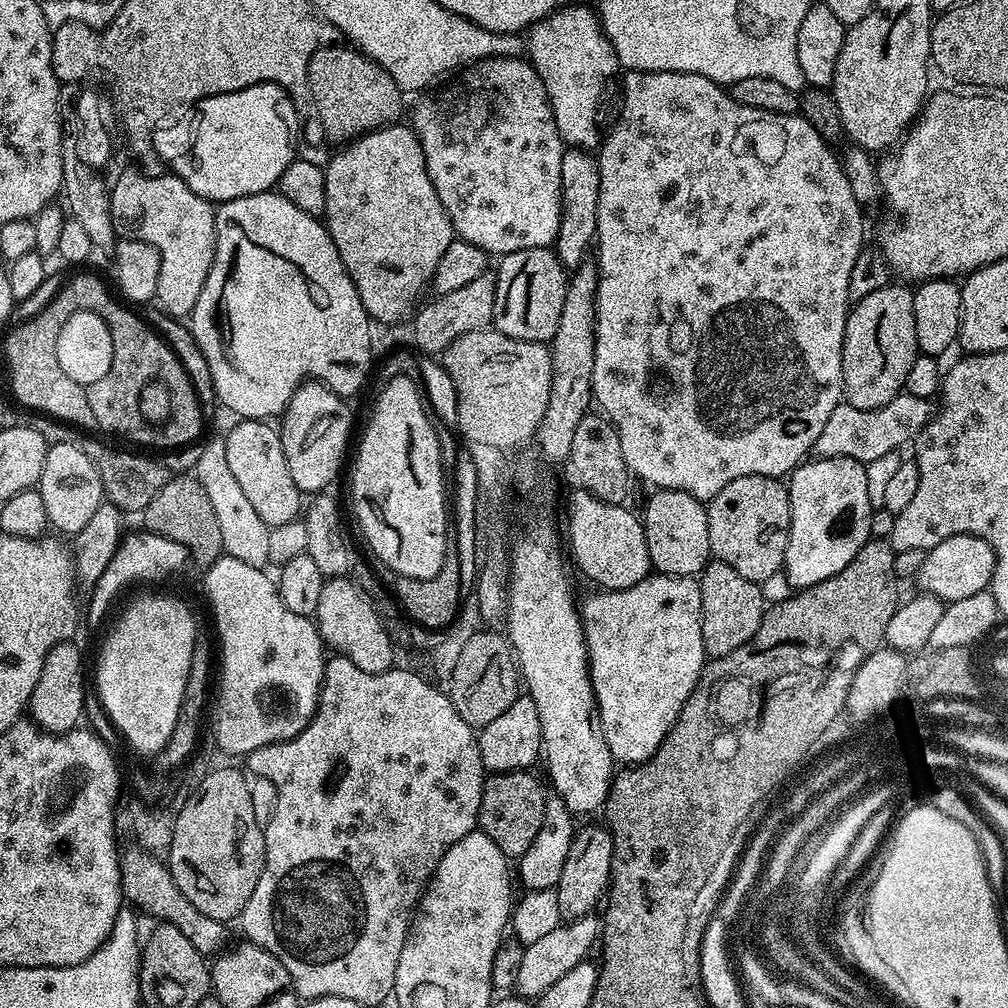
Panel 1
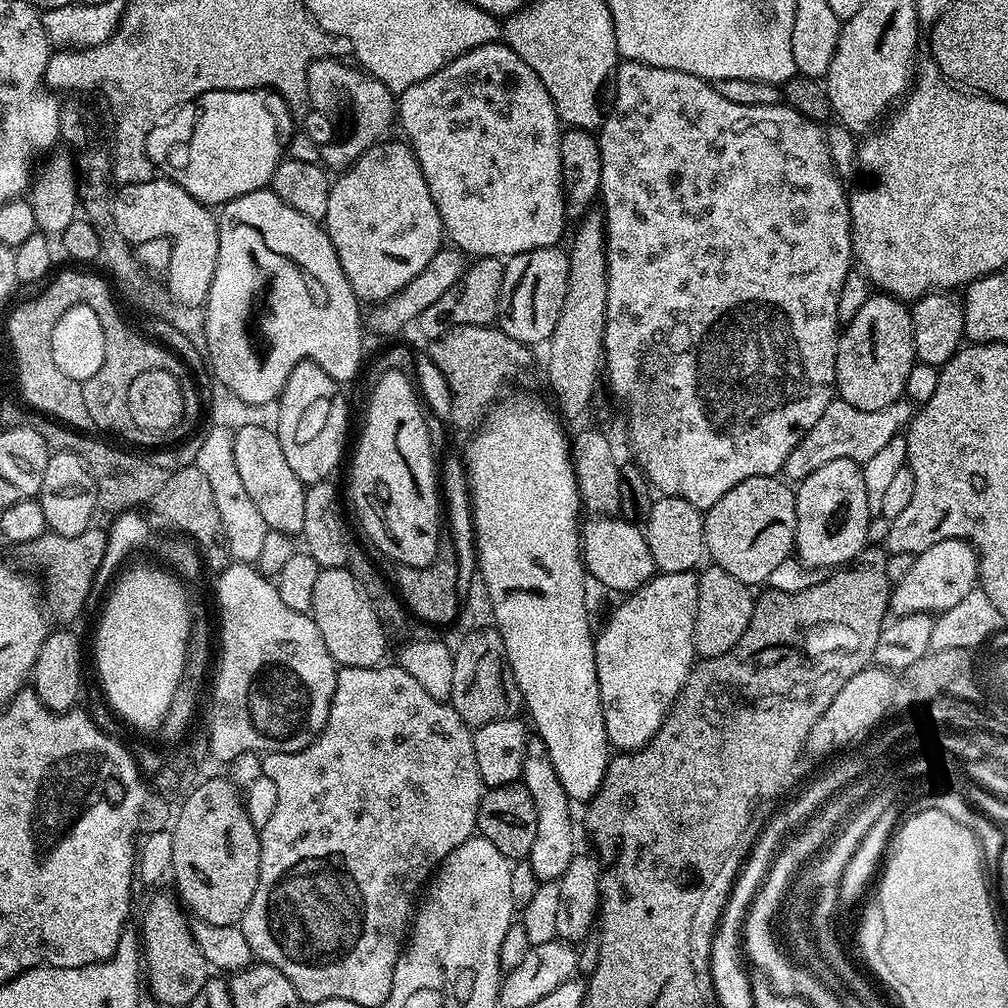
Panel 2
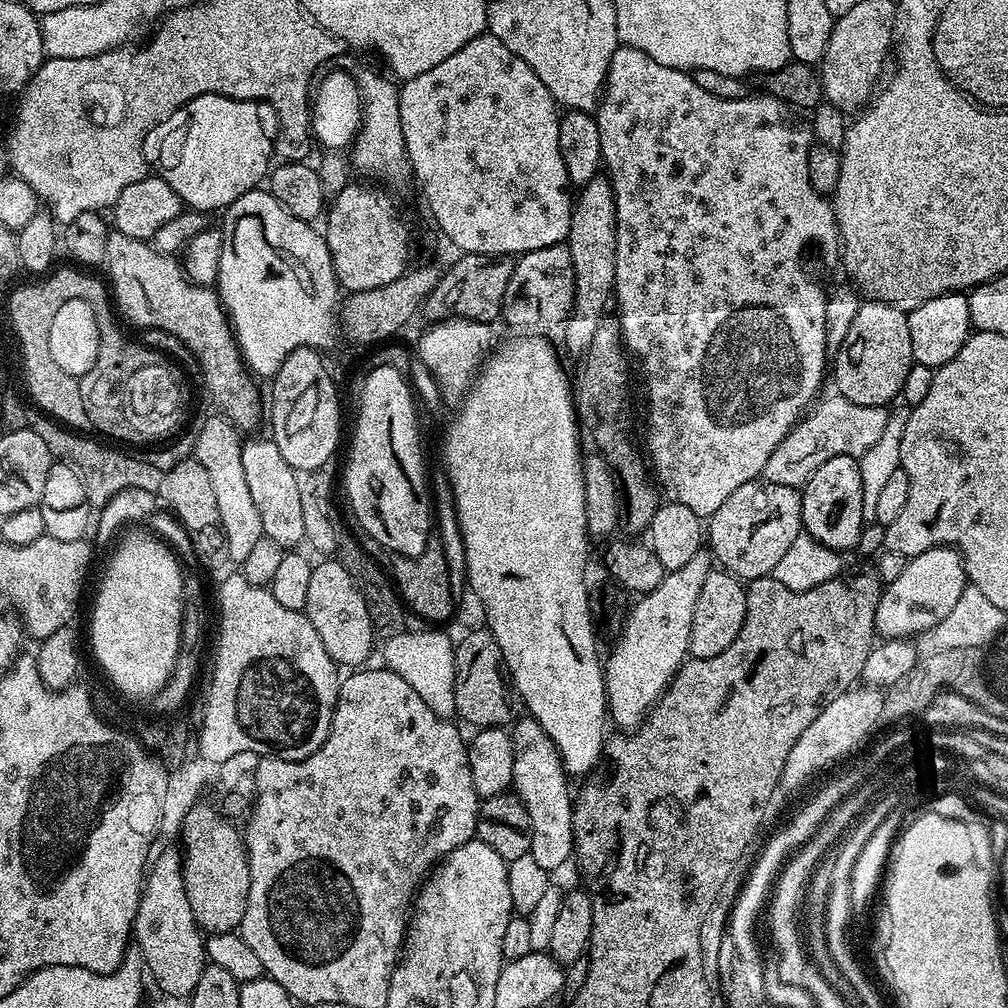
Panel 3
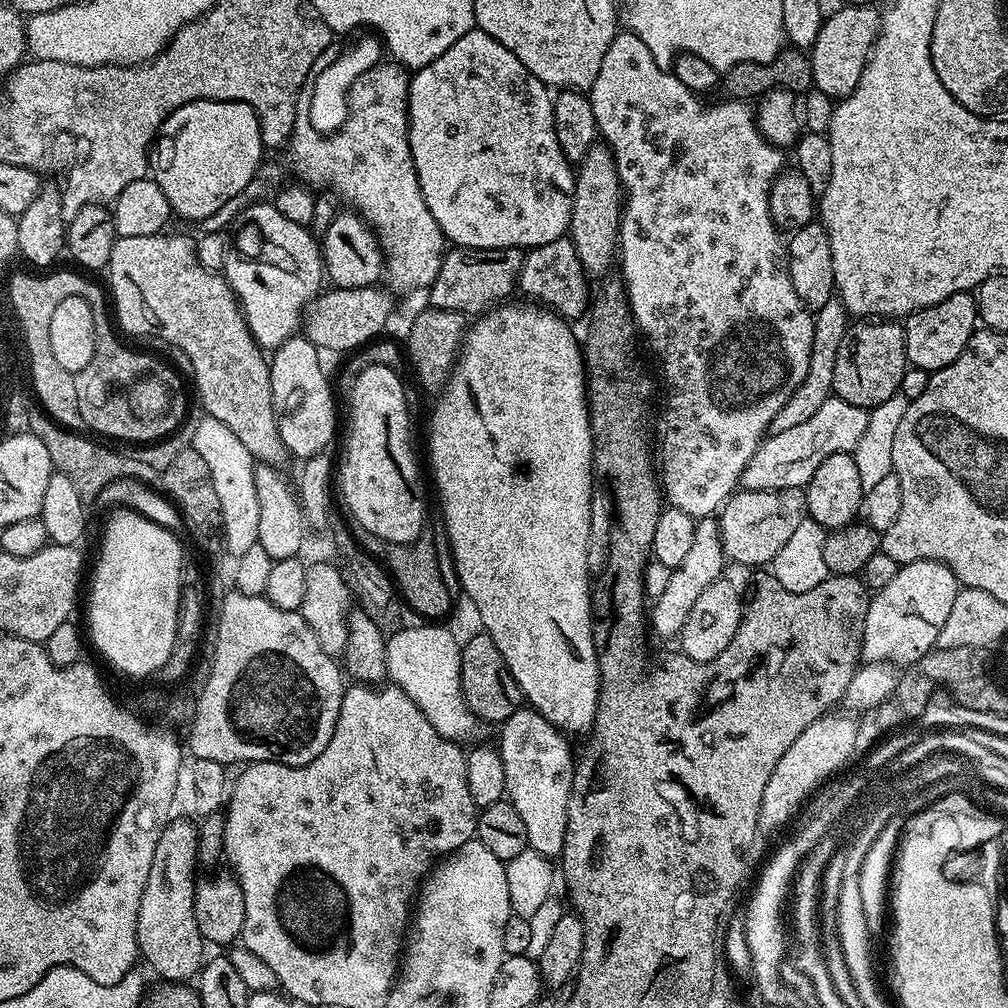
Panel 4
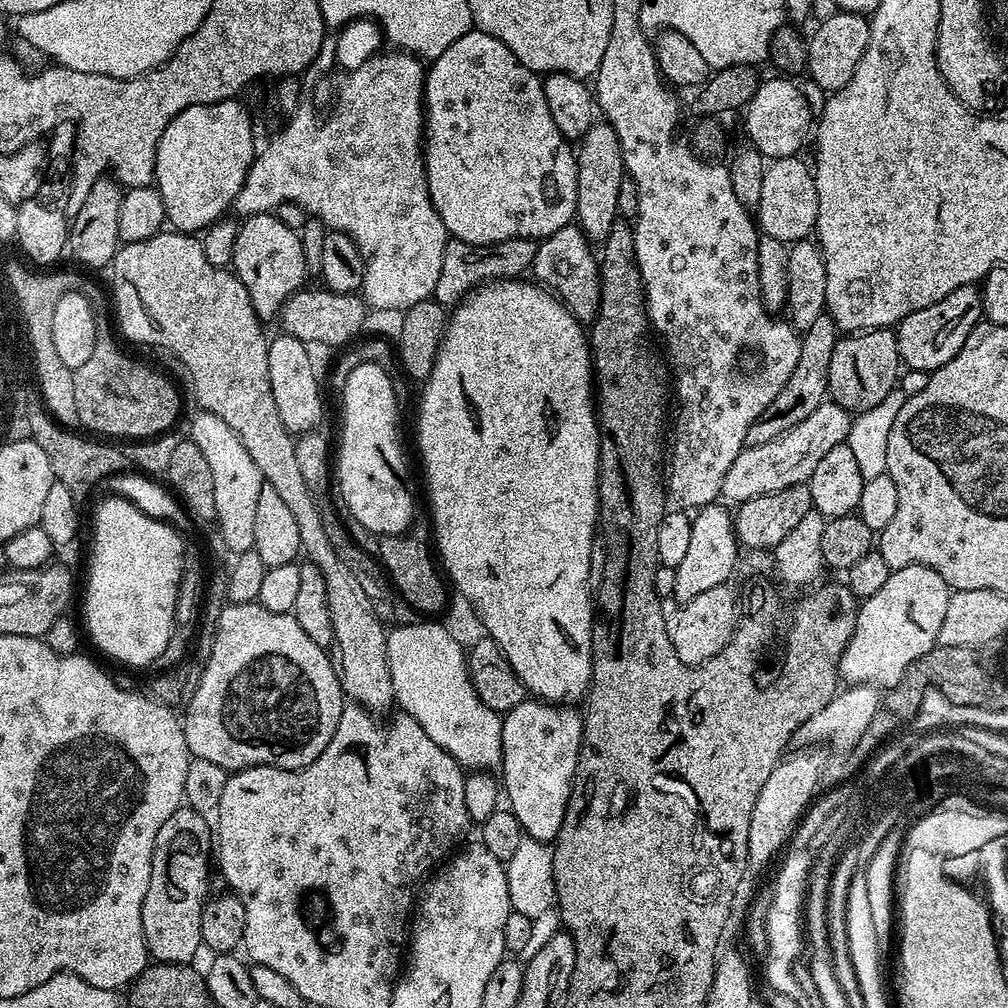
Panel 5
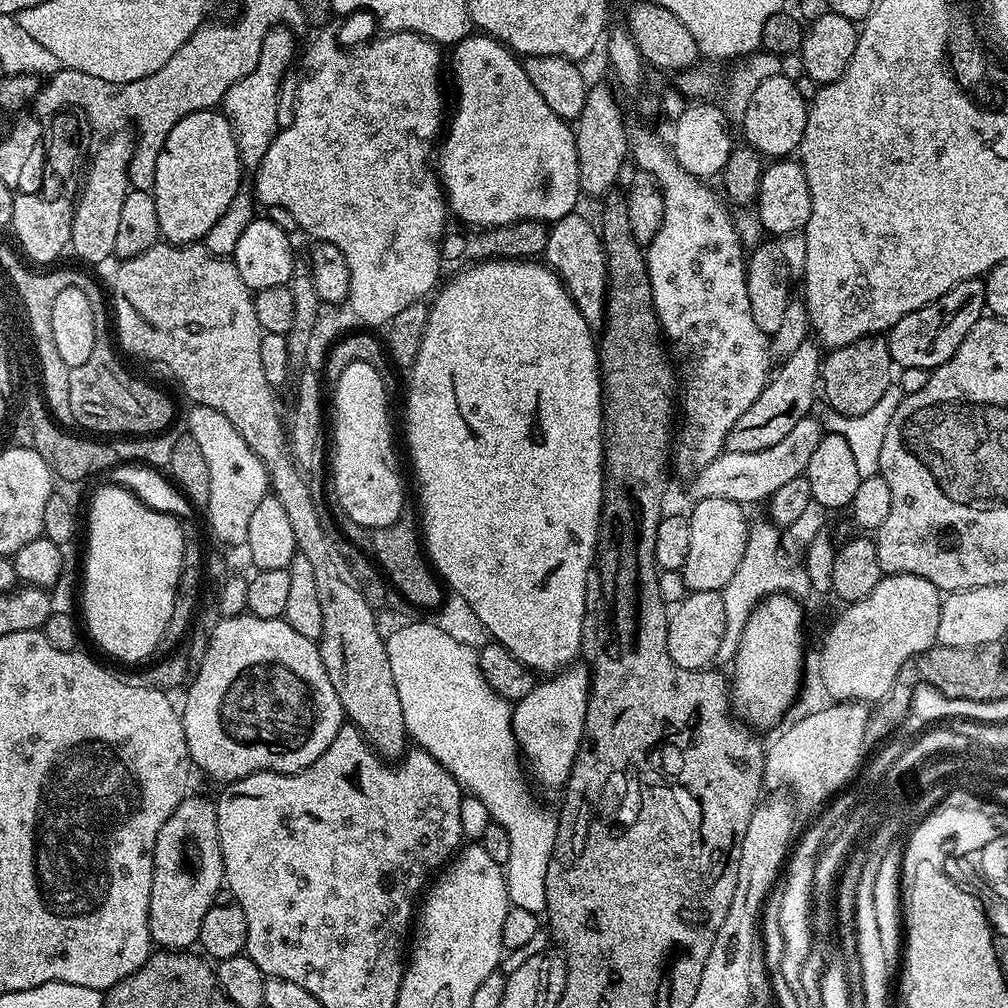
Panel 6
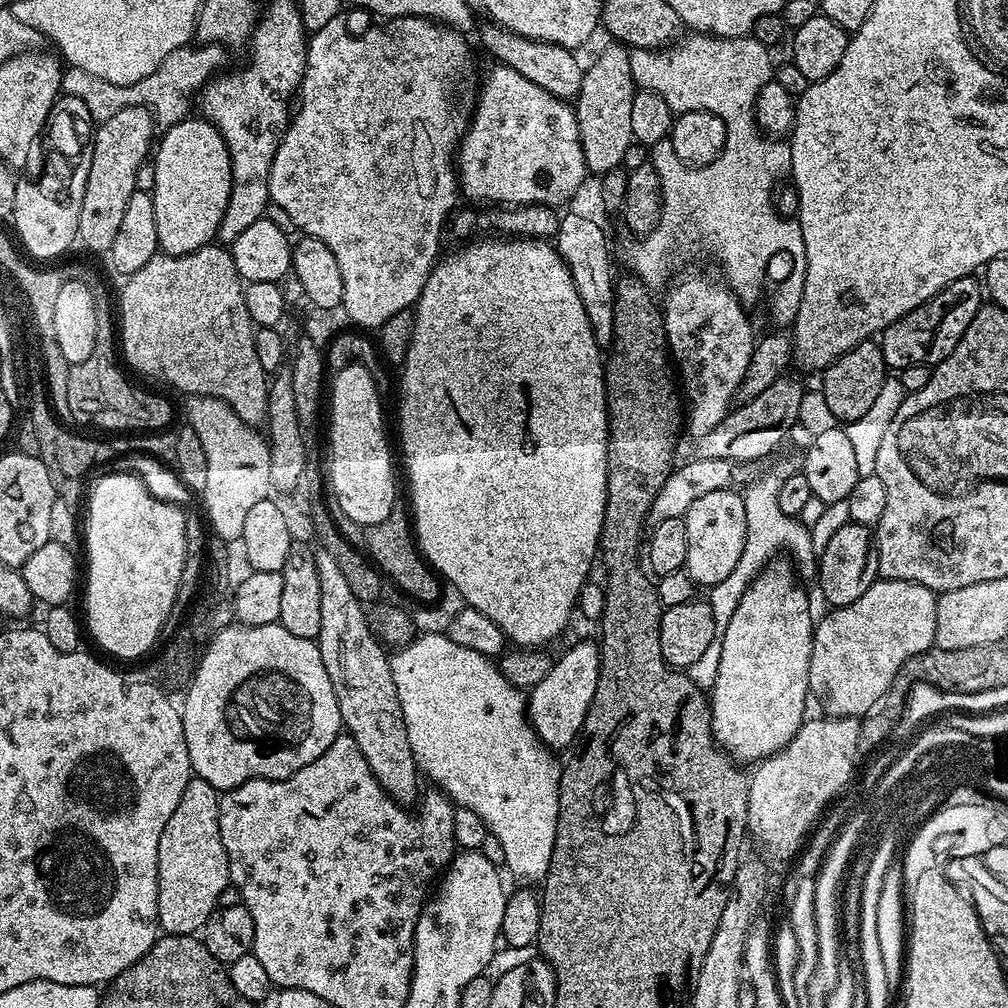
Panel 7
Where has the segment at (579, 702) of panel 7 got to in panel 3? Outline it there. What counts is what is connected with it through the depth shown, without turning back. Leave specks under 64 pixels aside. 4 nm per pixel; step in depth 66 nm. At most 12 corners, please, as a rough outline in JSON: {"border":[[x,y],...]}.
{"border":[[531,718],[511,725],[514,795],[549,874],[574,856],[570,777]]}

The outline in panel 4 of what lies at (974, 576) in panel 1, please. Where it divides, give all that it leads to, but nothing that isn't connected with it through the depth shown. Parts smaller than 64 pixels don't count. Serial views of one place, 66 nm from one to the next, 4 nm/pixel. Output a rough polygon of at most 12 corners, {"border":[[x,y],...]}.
{"border":[[900,567],[868,601],[860,655],[907,666],[950,618],[956,575]]}

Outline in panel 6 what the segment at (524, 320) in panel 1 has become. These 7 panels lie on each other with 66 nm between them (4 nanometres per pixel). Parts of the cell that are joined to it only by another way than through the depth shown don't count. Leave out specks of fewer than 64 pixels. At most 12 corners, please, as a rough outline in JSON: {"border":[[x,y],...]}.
{"border":[[579,211],[549,227],[543,259],[578,314],[603,329],[606,258]]}

